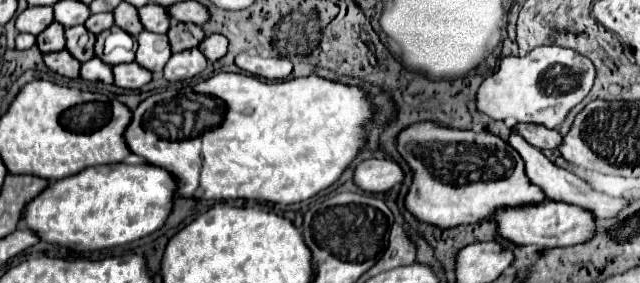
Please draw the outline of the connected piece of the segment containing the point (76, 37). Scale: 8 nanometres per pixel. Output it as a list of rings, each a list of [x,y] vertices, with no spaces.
[[[73,26],[65,30],[67,50],[79,60],[87,62],[95,56],[95,34],[89,32],[85,26]]]

